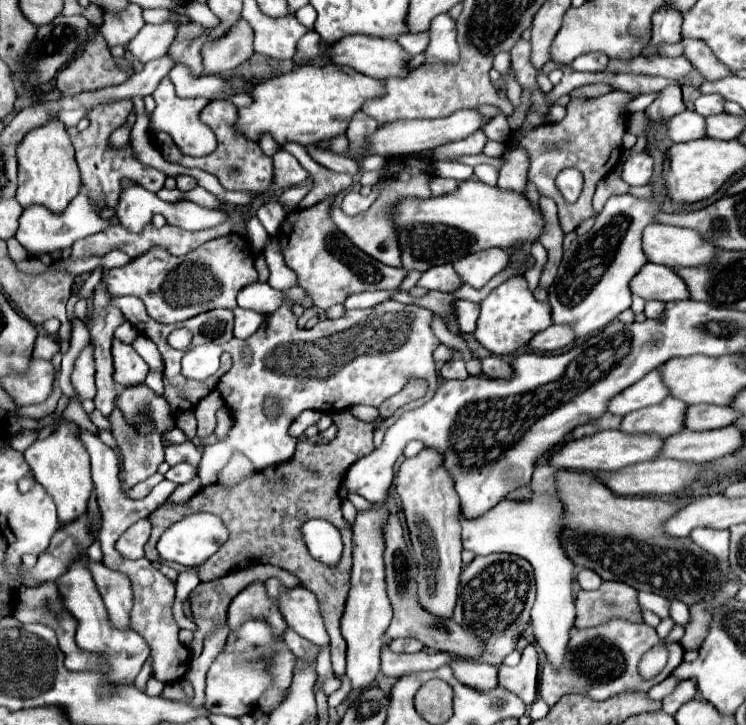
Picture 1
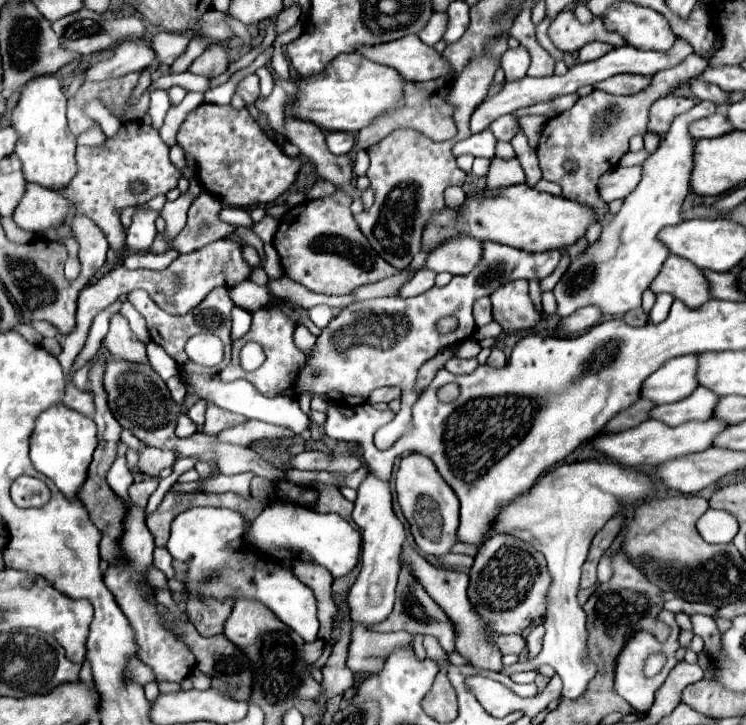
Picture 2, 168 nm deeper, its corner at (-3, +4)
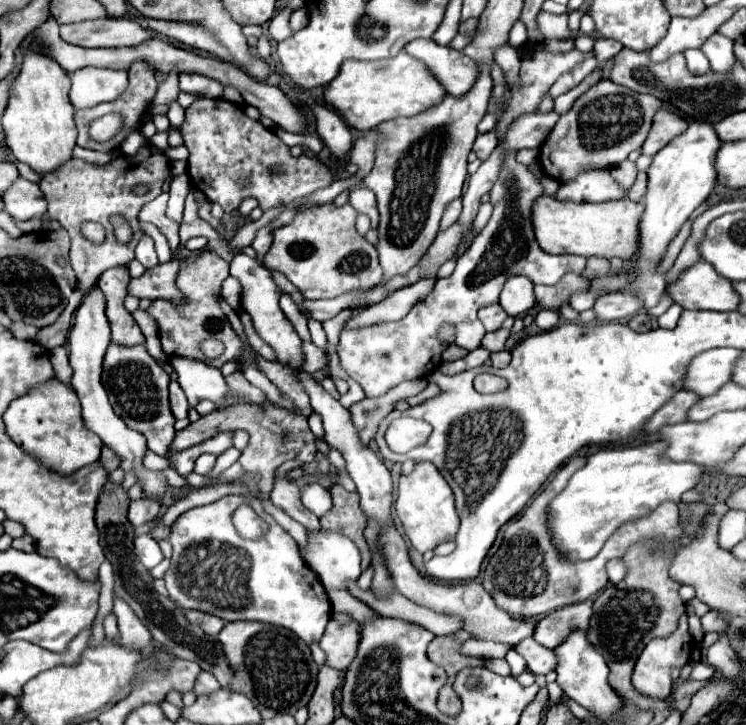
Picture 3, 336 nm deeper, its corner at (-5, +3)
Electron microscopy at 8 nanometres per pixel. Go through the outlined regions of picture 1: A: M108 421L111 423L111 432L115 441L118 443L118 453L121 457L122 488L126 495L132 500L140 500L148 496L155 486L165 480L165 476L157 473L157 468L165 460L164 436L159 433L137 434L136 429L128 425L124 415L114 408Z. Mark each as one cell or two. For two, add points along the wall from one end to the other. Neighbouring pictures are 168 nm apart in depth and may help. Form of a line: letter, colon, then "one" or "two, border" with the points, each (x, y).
A: two, border (156, 473), (140, 481), (124, 490)

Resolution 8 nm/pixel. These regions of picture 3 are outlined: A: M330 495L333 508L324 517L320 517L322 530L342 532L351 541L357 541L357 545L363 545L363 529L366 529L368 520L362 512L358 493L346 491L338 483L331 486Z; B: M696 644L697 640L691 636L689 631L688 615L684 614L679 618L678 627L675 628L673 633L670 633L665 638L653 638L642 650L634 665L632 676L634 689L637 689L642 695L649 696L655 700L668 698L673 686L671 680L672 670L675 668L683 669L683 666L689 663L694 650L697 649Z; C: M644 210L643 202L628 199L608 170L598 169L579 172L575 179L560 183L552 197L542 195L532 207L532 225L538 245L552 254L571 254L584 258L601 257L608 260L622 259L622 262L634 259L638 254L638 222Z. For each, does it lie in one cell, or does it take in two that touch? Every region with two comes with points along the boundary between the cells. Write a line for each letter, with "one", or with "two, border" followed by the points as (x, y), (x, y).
A: one
B: one
C: two, border (626, 196), (602, 202), (573, 202), (570, 200), (558, 200), (552, 197)

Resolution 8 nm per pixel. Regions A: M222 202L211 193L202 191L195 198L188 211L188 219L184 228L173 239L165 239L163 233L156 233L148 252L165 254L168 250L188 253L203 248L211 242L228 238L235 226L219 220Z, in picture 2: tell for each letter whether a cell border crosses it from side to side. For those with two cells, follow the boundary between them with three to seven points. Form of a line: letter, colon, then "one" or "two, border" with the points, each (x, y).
A: one

